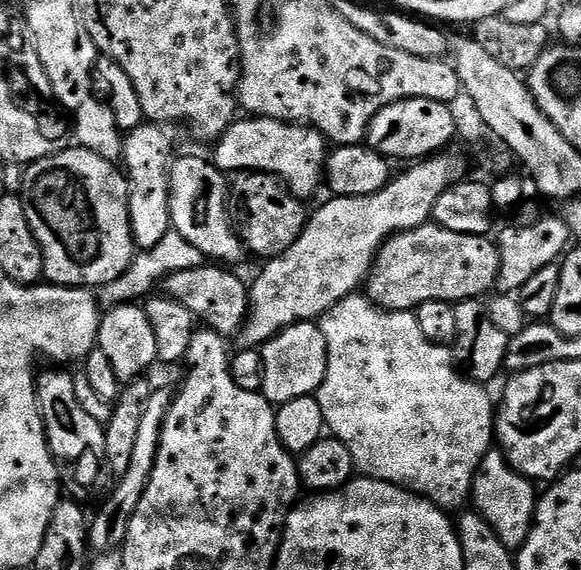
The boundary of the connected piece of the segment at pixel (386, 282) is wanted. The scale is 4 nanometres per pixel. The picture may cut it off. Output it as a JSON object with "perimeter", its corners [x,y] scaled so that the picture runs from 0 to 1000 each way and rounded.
{"perimeter":[[[744,388],[676,412],[654,432],[640,461],[630,491],[632,523],[664,546],[706,546],[733,528],[783,535],[802,525],[824,526],[854,504],[861,470],[861,442],[843,421],[830,412],[781,409]]]}

